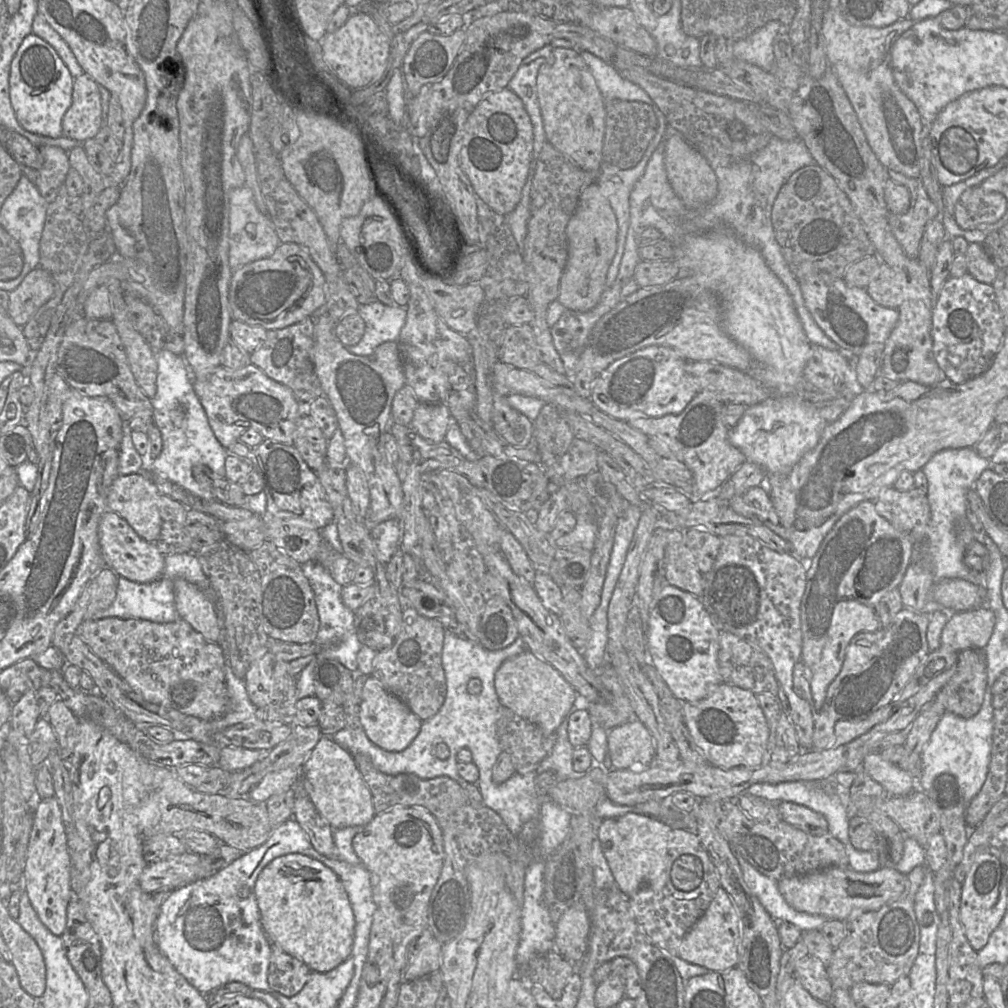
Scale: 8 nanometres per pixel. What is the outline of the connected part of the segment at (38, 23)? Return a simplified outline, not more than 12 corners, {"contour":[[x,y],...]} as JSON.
{"contour":[[41,15],[32,33],[49,43],[75,79],[84,73],[64,39]]}

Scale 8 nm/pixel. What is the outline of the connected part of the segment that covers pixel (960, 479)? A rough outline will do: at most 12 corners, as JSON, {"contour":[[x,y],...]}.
{"contour":[[974,448],[945,449],[921,469],[928,483],[927,553],[935,582],[986,588],[963,561],[977,535],[967,493],[991,462]]}

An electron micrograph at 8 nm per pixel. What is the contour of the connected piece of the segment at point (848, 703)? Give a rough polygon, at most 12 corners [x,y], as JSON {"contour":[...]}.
{"contour":[[903,607],[889,626],[856,634],[815,709],[808,672],[793,690],[809,703],[812,749],[838,721],[890,704],[930,653],[929,611]]}

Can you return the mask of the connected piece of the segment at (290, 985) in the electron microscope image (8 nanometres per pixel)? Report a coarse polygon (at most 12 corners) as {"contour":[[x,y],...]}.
{"contour":[[272,945],[271,989],[295,996],[306,984],[306,964]]}

